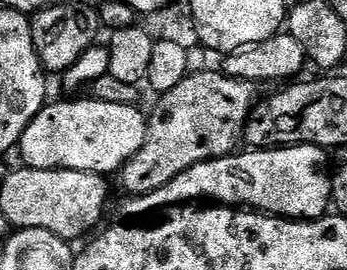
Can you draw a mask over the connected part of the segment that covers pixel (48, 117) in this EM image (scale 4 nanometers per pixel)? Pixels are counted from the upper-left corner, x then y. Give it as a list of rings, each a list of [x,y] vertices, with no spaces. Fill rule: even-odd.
[[[91,99],[84,101],[56,101],[44,106],[26,127],[18,144],[18,152],[25,166],[44,169],[69,169],[70,171],[115,174],[142,147],[148,130],[148,117],[136,110],[135,104],[102,103]]]

